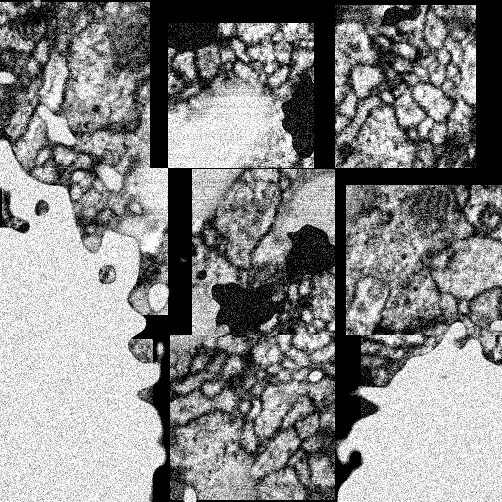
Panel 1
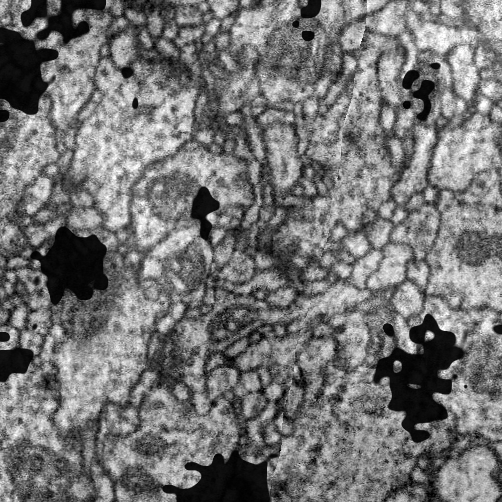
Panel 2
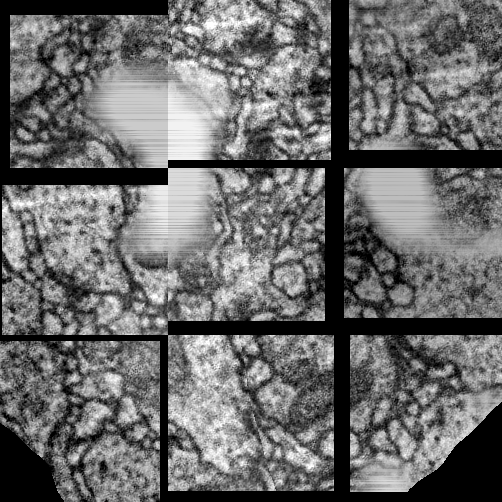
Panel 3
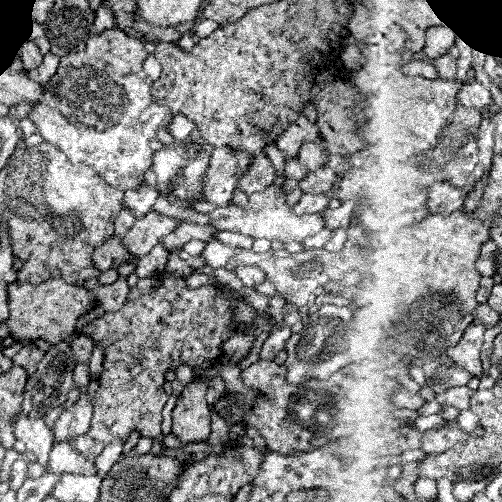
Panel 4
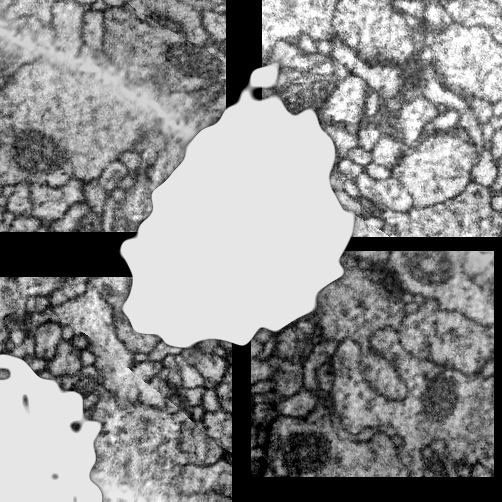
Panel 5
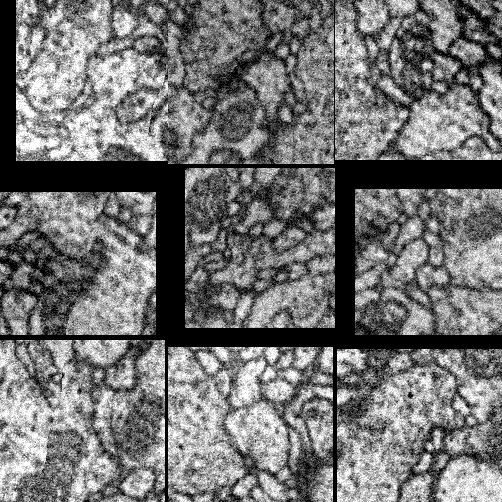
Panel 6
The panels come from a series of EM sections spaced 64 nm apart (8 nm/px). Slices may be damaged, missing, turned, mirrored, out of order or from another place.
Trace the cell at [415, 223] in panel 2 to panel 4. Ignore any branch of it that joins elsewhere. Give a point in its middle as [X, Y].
[110, 254]

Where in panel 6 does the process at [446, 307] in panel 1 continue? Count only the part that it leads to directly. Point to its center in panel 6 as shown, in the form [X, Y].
[411, 195]

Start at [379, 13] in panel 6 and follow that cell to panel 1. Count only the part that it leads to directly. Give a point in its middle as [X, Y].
[409, 114]

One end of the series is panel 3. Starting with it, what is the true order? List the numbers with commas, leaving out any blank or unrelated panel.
3, 2, 4, 6, 5, 1

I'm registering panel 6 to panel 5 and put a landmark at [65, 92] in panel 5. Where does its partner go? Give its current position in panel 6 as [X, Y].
[129, 291]

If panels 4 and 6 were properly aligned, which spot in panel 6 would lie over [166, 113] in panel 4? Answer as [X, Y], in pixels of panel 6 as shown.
[427, 368]

